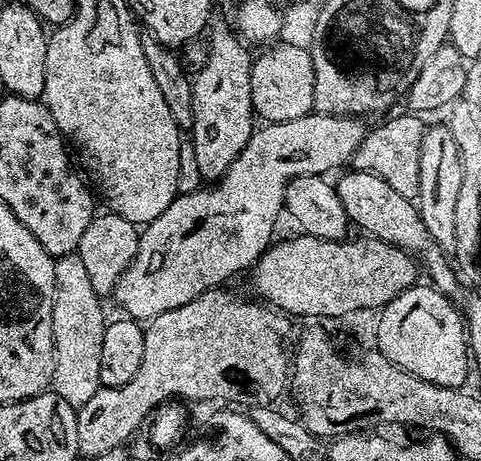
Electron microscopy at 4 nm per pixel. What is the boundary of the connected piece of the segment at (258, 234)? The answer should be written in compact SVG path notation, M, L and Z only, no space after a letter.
M313 112L298 116L298 120L257 125L246 148L238 152L238 160L230 164L219 180L189 194L177 193L170 208L140 230L138 252L126 272L122 272L114 291L114 298L124 305L123 313L133 320L151 320L162 316L162 312L170 312L170 308L190 304L190 300L208 290L223 287L243 270L244 273L251 271L274 241L272 233L278 230L280 215L285 213L284 197L290 180L307 174L324 176L329 173L327 170L339 171L347 167L364 140L364 124L359 118Z

